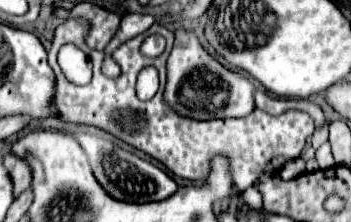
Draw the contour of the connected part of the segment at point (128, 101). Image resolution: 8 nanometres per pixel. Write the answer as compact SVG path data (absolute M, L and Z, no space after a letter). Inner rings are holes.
M70 18L64 20L56 32L54 32L54 40L52 40L52 48L48 52L48 64L52 66L54 74L56 74L56 84L54 84L54 100L52 100L52 108L58 114L60 120L64 122L72 122L72 124L88 124L88 126L96 126L102 128L104 132L120 138L122 142L146 152L148 156L156 158L158 162L162 162L172 174L192 180L192 178L208 178L210 168L212 168L212 158L214 156L224 156L230 158L230 174L232 176L262 176L264 172L276 174L284 162L294 160L300 156L300 152L304 150L306 138L314 132L314 122L312 118L302 112L302 110L288 110L280 116L270 116L266 112L258 112L254 110L252 114L244 116L244 118L224 118L224 120L192 120L186 116L176 114L166 102L164 102L164 84L166 84L166 58L170 54L172 42L174 42L174 34L160 26L160 24L152 24L146 32L126 40L124 44L120 44L114 52L112 58L120 64L122 74L116 80L106 78L100 72L100 64L104 60L104 52L98 50L90 50L84 42L88 34L88 22L84 18ZM150 34L162 34L166 38L166 50L158 56L158 58L146 58L140 52L140 44L144 42L146 36ZM62 44L76 44L80 50L84 50L88 54L88 58L94 64L94 76L92 82L86 86L76 86L72 82L68 82L64 78L64 74L60 72L60 68L56 66L56 54L58 48ZM146 66L156 66L160 72L160 90L156 92L156 96L148 102L138 100L136 90L134 90L134 82L136 76L142 68Z

